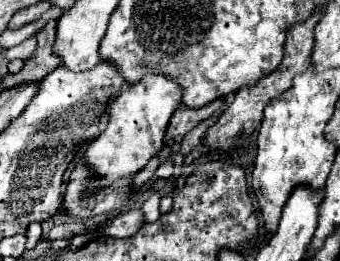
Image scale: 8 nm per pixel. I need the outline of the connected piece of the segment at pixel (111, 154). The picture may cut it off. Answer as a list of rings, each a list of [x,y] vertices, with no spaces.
[[[147,74],[137,84],[125,84],[121,94],[109,104],[109,124],[95,140],[91,140],[85,162],[95,170],[103,182],[91,186],[97,190],[101,186],[113,184],[117,178],[133,178],[157,152],[163,148],[165,130],[173,112],[181,106],[181,86],[163,74]]]

